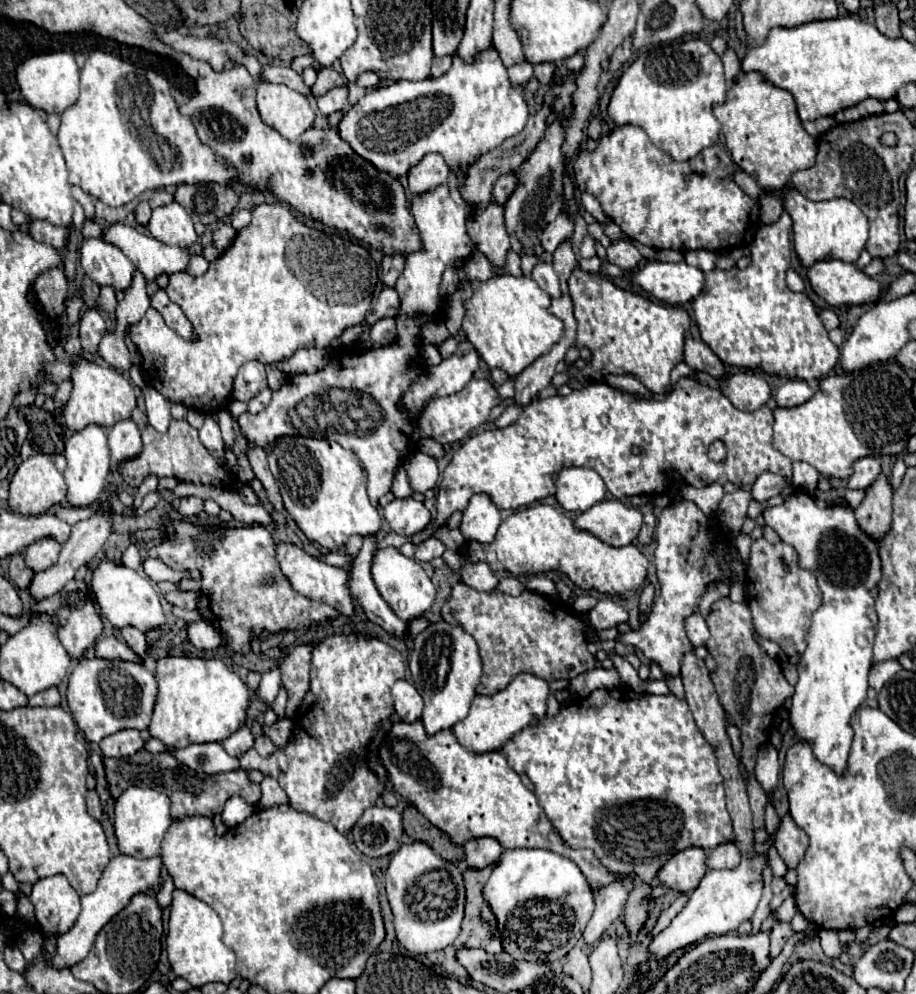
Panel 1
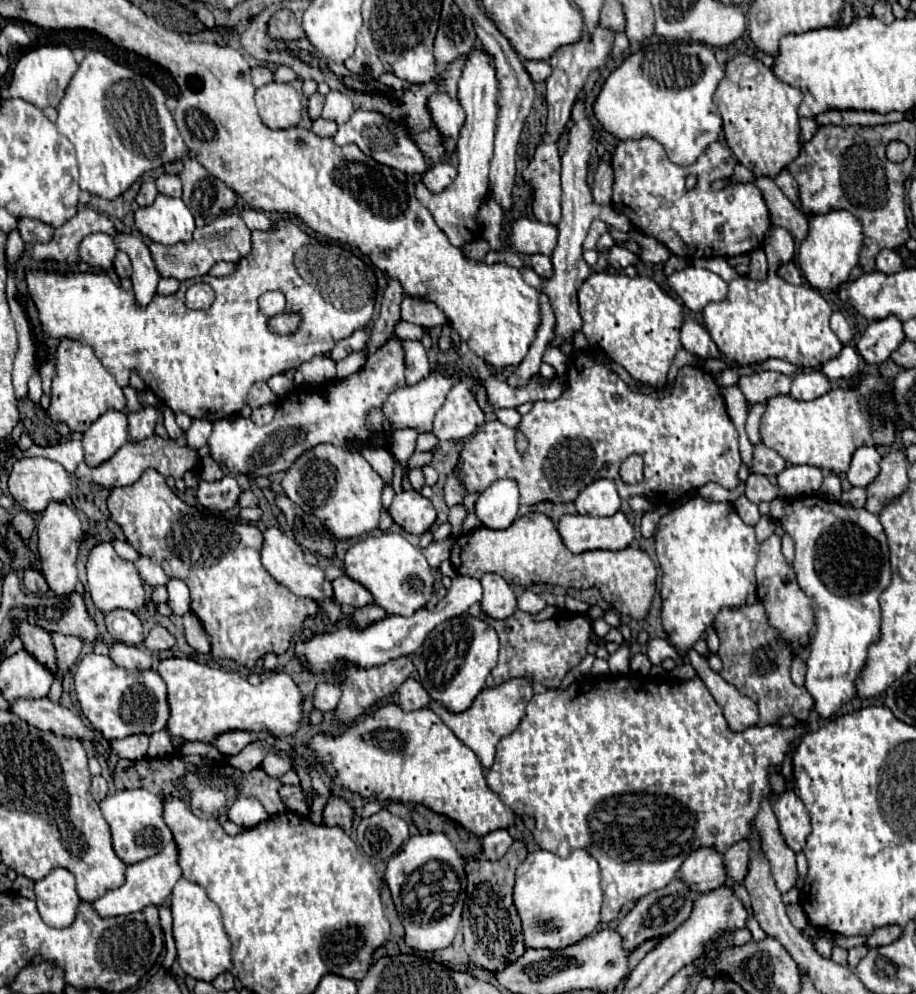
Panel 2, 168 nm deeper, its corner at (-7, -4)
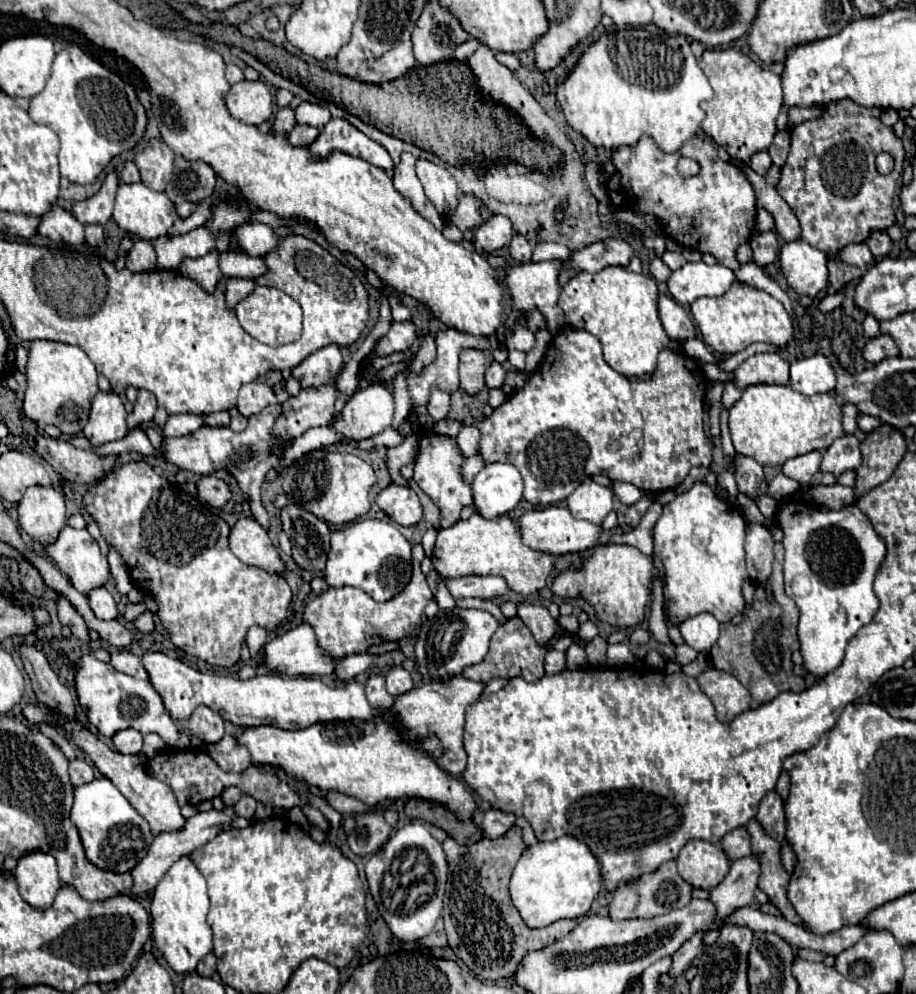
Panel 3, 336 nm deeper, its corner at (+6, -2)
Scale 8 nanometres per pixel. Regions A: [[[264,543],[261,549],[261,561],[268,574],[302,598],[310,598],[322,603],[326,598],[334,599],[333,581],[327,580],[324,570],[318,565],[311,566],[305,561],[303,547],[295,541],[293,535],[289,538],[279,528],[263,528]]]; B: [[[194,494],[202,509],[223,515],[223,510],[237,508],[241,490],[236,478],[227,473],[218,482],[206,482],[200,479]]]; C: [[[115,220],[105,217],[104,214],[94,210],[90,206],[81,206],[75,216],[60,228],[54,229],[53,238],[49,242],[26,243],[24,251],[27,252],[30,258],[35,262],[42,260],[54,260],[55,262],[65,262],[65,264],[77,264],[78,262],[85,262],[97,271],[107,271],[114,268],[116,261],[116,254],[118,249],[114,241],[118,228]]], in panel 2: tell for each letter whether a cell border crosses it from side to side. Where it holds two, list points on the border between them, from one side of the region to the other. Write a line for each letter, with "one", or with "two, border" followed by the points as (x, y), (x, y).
A: one
B: one
C: two, border (113, 236), (103, 231), (86, 235), (80, 241), (78, 247), (82, 260)

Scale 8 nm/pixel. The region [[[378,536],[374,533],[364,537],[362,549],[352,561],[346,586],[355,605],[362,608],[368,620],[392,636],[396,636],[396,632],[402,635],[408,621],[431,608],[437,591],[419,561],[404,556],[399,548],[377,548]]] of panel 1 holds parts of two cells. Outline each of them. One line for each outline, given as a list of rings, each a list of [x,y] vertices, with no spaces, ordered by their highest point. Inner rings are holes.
[[[374,533],[364,537],[362,549],[352,561],[346,586],[355,605],[362,608],[368,620],[377,624],[380,630],[383,631],[384,628],[392,636],[396,636],[396,632],[402,635],[405,633],[405,621],[398,618],[382,599],[370,572],[372,554],[377,549],[378,536],[379,534]]]
[[[387,546],[373,551],[370,572],[374,585],[382,599],[392,608],[394,614],[405,623],[420,617],[431,608],[437,593],[434,583],[426,573],[426,569],[415,558],[404,556],[399,548]]]

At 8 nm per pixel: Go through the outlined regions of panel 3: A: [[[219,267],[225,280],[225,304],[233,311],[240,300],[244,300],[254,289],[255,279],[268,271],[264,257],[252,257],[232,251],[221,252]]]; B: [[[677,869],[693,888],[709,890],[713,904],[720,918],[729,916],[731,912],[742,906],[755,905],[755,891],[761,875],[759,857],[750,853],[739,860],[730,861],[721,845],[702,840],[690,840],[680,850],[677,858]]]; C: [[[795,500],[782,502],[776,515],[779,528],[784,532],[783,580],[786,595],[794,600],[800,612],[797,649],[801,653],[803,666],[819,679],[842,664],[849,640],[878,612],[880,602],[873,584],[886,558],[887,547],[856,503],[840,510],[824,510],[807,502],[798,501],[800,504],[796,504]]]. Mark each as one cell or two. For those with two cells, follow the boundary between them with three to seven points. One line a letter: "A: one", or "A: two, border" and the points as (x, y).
A: two, border (226, 277), (246, 277), (254, 281)
B: two, border (731, 861), (725, 876), (709, 891)
C: one

